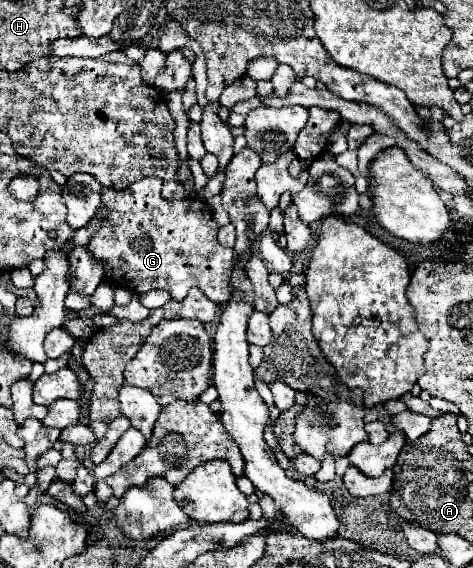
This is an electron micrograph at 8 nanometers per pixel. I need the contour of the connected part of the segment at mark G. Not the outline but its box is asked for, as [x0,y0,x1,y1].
[86,177,234,303]

